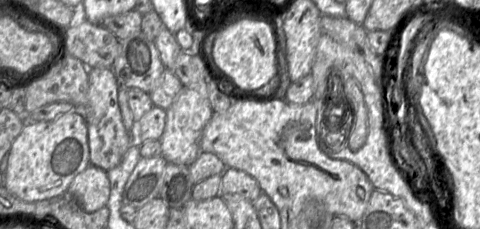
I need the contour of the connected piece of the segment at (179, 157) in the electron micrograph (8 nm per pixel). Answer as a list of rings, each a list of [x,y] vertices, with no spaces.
[[[207,81],[199,82],[199,86],[184,87],[166,109],[166,124],[160,138],[164,159],[167,162],[190,166],[200,153],[199,141],[204,127],[213,114],[208,96]]]

